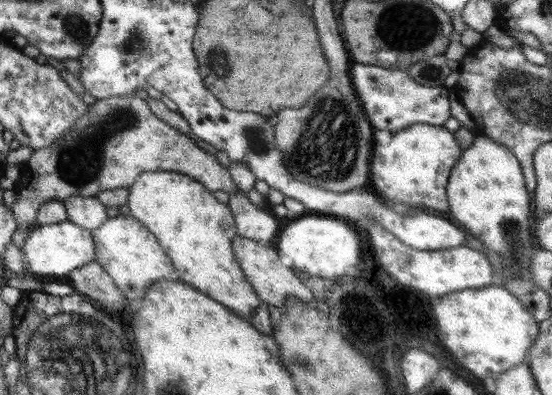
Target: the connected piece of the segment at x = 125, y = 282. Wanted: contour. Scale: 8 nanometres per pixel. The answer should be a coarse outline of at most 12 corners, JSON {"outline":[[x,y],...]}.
{"outline":[[132,215],[91,233],[94,261],[131,304],[174,267]]}

